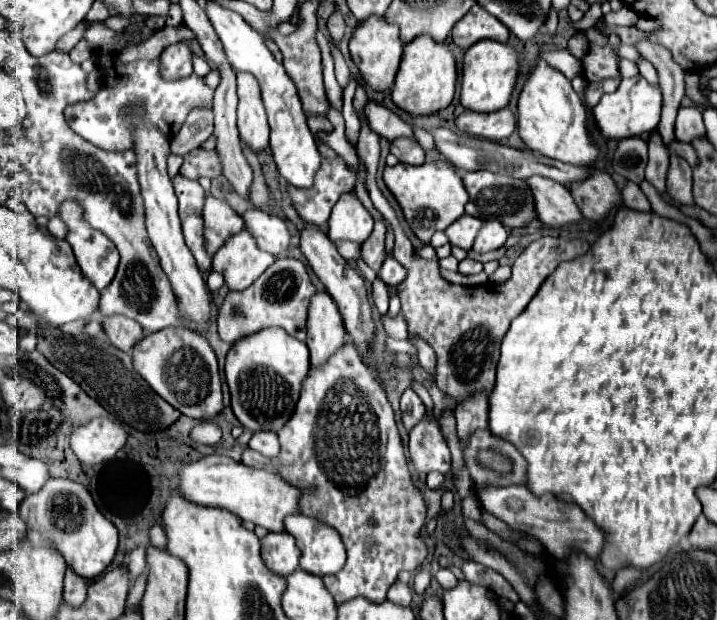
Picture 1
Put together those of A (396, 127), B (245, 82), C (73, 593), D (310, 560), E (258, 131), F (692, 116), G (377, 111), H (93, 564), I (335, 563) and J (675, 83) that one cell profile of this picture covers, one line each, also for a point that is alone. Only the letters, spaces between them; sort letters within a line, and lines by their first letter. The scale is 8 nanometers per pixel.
A G
B E
C
D I
F
H
J

